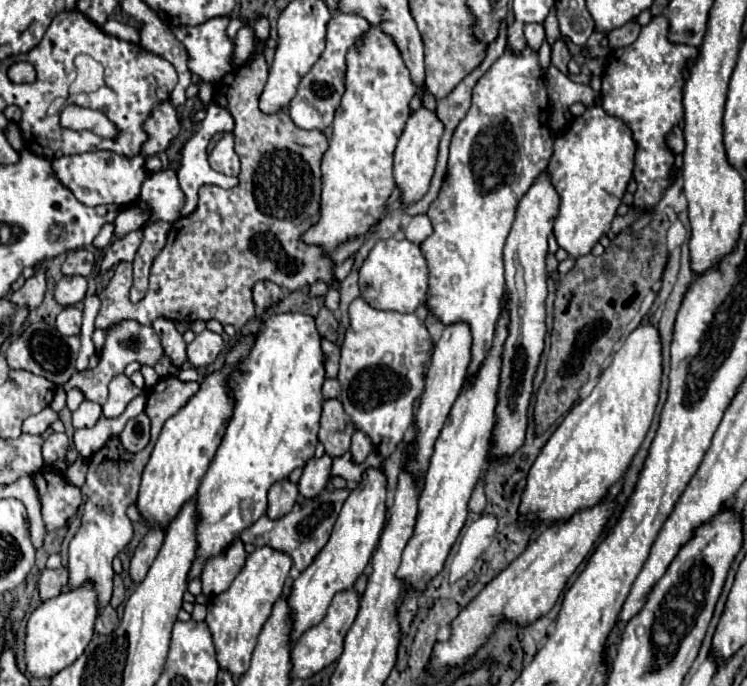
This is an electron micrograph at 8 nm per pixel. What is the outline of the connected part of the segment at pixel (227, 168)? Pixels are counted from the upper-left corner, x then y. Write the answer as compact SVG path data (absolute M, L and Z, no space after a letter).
M224 133L224 137L212 149L212 153L210 153L210 167L214 171L224 173L224 175L238 175L240 159L234 153L234 135L232 133Z

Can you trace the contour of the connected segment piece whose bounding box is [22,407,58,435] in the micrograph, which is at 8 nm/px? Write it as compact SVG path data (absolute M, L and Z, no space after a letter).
M46 407L44 411L40 411L38 415L32 415L24 421L22 431L30 433L30 435L42 435L54 421L58 419L58 413L54 413L50 407Z

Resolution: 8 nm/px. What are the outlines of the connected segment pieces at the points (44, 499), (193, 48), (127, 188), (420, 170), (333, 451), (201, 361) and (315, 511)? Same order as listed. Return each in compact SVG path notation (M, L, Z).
M44 473L42 477L46 477L46 485L38 483L42 517L46 529L52 531L66 525L70 515L76 513L82 503L82 493L78 487L70 485L62 475Z
M216 17L216 19L210 19L202 25L196 25L196 27L174 27L174 35L186 45L188 49L188 67L192 73L196 73L202 81L206 83L218 83L226 73L230 73L234 69L234 51L236 51L236 43L232 37L228 37L226 29L228 29L228 23L230 23L230 17Z
M92 151L84 155L68 155L68 157L58 157L52 161L52 171L54 177L68 187L74 197L88 205L88 207L98 207L98 205L128 205L138 199L142 183L146 181L148 173L144 169L144 157L136 155L132 159L124 159L112 151Z
M422 105L420 109L416 109L410 115L410 119L404 127L404 133L398 141L396 153L394 153L394 179L396 179L396 185L402 189L400 199L404 199L404 203L414 203L414 201L422 199L422 195L428 191L434 169L436 169L438 143L440 143L442 133L444 133L444 123L438 119L436 111L426 109Z
M326 399L318 439L330 457L342 457L350 449L354 425L338 399Z
M204 329L188 345L188 361L194 367L206 367L206 365L210 365L210 363L216 361L216 357L220 355L222 347L224 347L222 337L218 333L212 333L212 331Z
M334 489L334 491L324 491L320 497L314 497L314 499L302 499L300 497L288 515L284 515L280 519L270 519L268 515L260 517L252 527L248 527L244 531L244 541L250 541L256 547L270 545L272 549L284 551L292 557L294 567L298 571L304 571L306 567L312 565L316 555L328 543L330 533L334 529L334 523L338 519L338 513L340 513L342 503L346 501L348 493L350 493L348 489L342 489L342 491Z

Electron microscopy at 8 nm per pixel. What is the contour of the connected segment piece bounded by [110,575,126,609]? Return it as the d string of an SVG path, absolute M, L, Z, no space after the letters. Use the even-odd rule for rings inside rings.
M116 575L116 577L114 577L114 595L112 595L112 601L110 601L110 605L116 609L116 607L118 607L118 605L124 601L124 597L126 597L124 583L122 583L120 575Z

